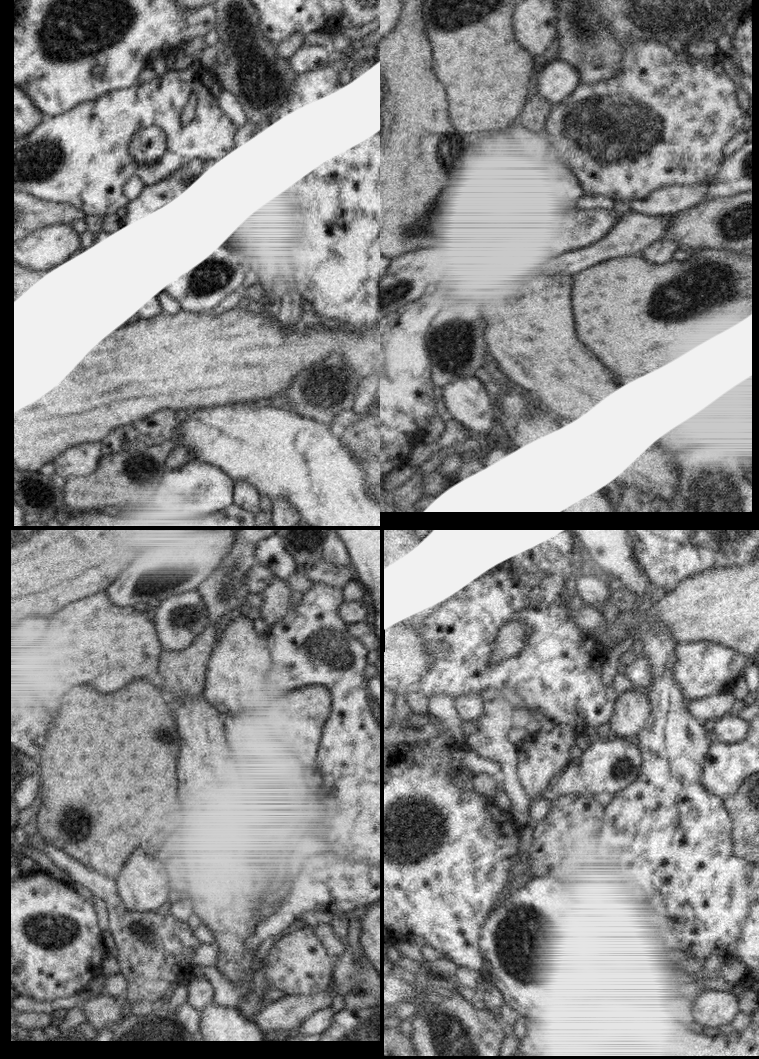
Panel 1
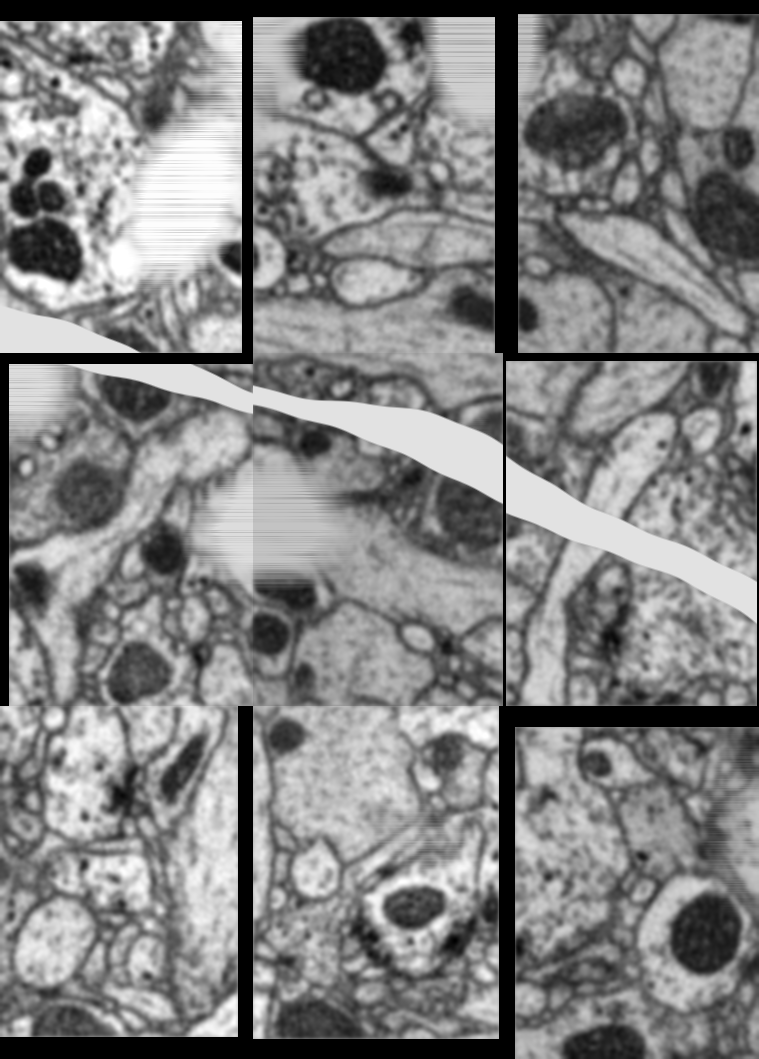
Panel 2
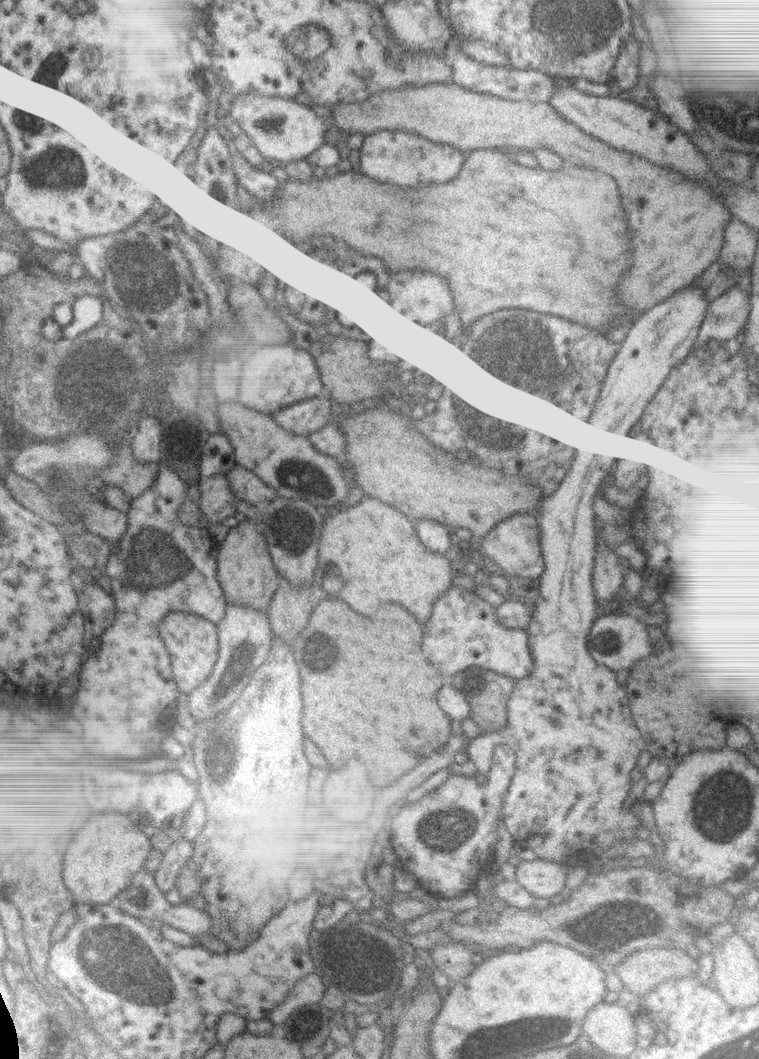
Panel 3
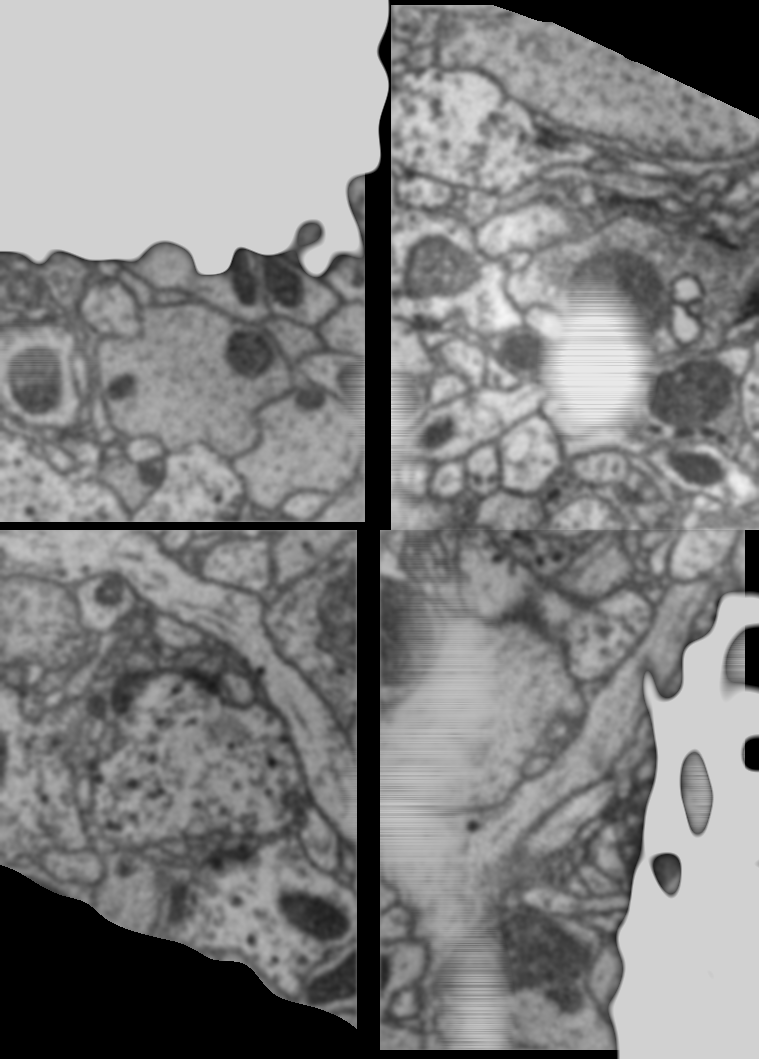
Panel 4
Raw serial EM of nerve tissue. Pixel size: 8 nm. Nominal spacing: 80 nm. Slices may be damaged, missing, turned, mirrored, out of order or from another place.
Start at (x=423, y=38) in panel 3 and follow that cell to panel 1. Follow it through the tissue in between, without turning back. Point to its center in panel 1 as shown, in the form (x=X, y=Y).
(x=19, y=115)

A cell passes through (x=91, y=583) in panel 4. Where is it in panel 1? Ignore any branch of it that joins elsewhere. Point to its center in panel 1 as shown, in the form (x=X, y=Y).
(x=606, y=767)

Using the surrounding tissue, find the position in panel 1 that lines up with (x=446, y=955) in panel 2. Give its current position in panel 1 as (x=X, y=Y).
(x=21, y=978)

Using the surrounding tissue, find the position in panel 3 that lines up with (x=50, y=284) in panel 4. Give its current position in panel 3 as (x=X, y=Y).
(x=356, y=857)

